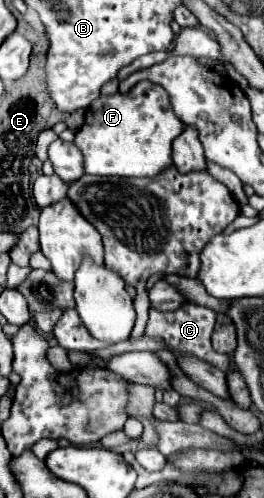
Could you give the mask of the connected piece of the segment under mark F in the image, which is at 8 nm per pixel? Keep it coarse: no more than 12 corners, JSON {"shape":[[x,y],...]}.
{"shape":[[139,82],[75,132],[85,172],[153,178],[183,122]]}

